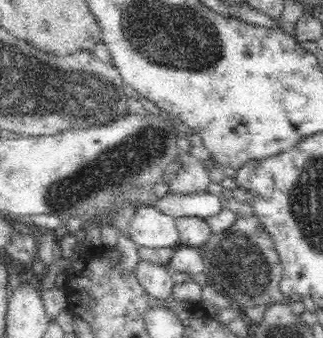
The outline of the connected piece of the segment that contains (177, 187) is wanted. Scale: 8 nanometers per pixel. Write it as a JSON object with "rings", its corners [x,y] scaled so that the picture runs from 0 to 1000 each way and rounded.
{"rings":[[[560,447],[567,494],[554,518],[523,541],[526,568],[548,574],[610,574],[635,568],[653,541],[650,512],[622,476],[598,464],[585,447]]]}

